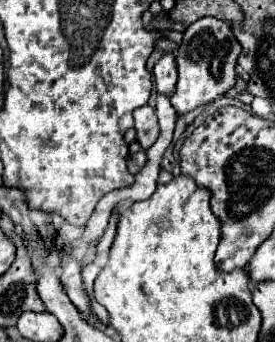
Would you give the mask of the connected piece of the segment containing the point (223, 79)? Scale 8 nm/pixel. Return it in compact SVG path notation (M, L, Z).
M202 17L200 21L192 23L184 31L184 39L176 51L176 65L178 65L178 83L176 91L170 97L174 109L184 115L200 105L212 103L216 97L224 95L236 83L236 59L240 55L240 45L230 29L230 23Z

